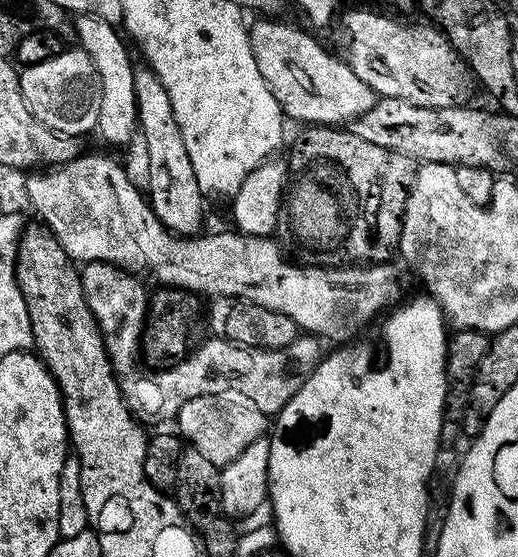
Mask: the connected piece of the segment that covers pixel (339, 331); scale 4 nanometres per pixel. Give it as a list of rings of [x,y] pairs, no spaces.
[[[99,152],[80,153],[74,159],[67,161],[62,165],[56,165],[44,170],[37,170],[28,173],[25,190],[32,206],[37,210],[38,216],[42,223],[50,229],[57,238],[62,249],[65,250],[68,257],[77,264],[91,263],[93,261],[105,261],[106,264],[117,265],[119,268],[125,269],[127,272],[136,274],[144,274],[143,272],[153,272],[158,285],[164,287],[183,288],[188,292],[194,292],[195,295],[213,298],[233,298],[232,300],[242,300],[246,303],[262,306],[267,310],[276,310],[279,314],[285,314],[286,317],[292,318],[296,327],[299,327],[304,333],[314,335],[324,341],[331,341],[332,344],[347,344],[356,339],[357,330],[366,324],[373,313],[385,307],[386,309],[391,303],[399,290],[399,276],[396,268],[391,262],[377,262],[374,264],[345,264],[342,266],[333,266],[325,268],[323,266],[295,266],[287,262],[278,246],[271,236],[246,236],[238,230],[225,230],[223,232],[215,232],[207,234],[207,232],[194,235],[192,237],[180,237],[171,233],[169,229],[164,227],[158,216],[154,214],[154,210],[150,203],[146,200],[144,193],[139,192],[138,188],[133,184],[126,170],[111,156],[101,154]]]

